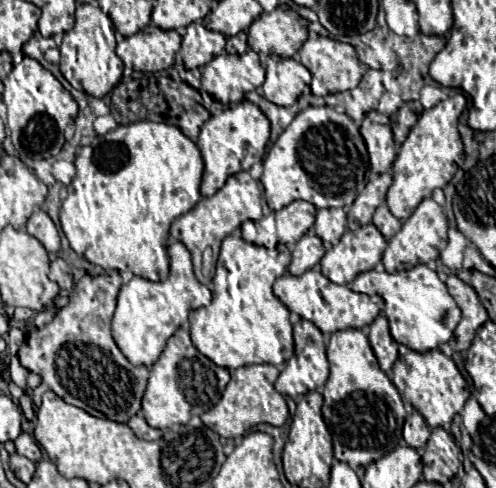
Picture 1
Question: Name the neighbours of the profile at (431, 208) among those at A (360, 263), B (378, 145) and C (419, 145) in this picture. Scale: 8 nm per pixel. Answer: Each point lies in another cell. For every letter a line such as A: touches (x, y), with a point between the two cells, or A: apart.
A: touches (383, 252)
B: apart
C: touches (417, 206)

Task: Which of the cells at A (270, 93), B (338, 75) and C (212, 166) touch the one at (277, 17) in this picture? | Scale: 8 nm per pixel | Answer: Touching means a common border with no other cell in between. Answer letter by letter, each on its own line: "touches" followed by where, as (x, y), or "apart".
A: touches (278, 55)
B: touches (301, 45)
C: apart

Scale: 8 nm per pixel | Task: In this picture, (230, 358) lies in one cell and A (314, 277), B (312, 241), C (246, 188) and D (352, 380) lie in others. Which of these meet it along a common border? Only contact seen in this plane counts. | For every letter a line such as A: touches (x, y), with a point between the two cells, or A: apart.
A: touches (277, 296)
B: touches (291, 259)
C: touches (215, 270)
D: apart

